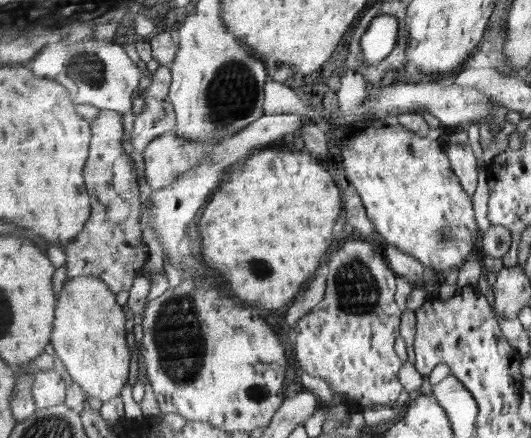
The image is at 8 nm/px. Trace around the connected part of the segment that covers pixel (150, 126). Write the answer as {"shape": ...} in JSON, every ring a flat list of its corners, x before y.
{"shape":[[158,65,157,69,151,76,152,83,143,90,143,110,135,116,132,127,132,134,128,141,123,141,124,149,133,157,135,161,134,167,138,167,140,177,145,177,145,151,154,139,160,138,162,135,173,133,177,130,178,119,174,111,174,105,170,101,170,88,173,82,173,73,171,66]]}

